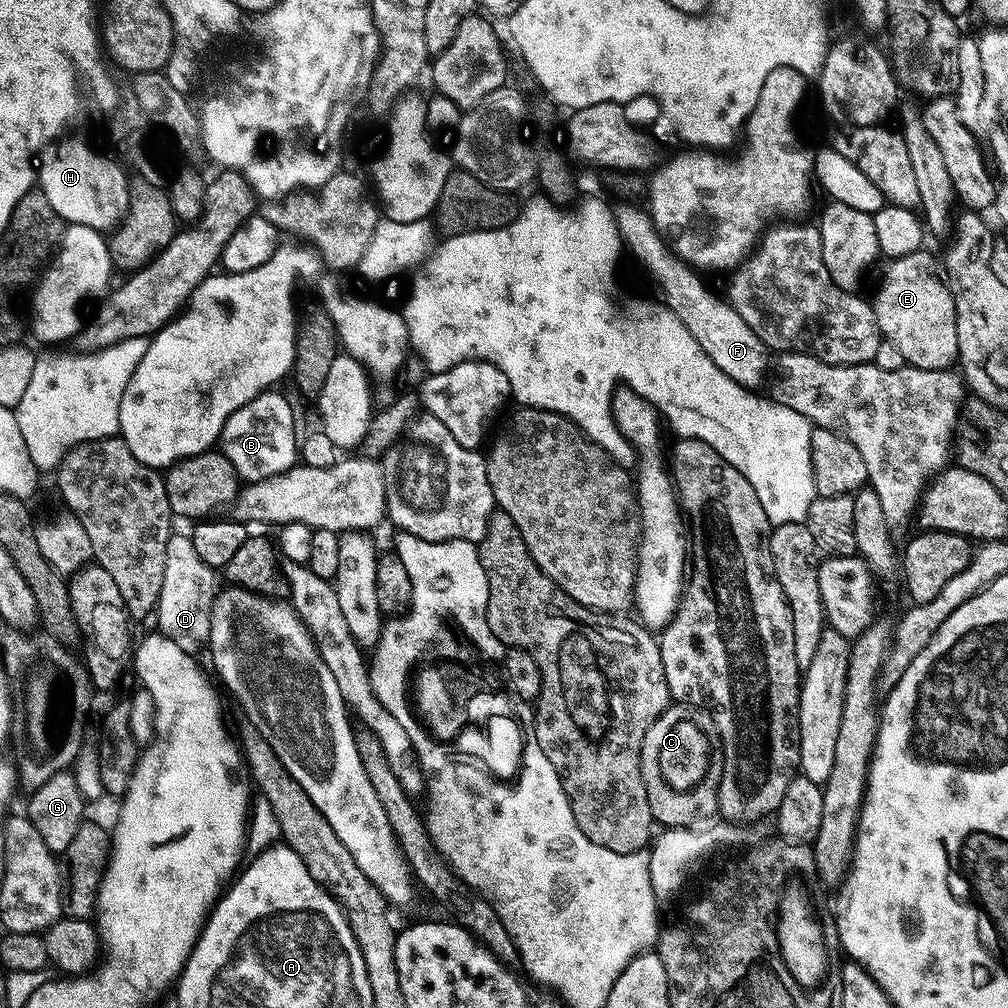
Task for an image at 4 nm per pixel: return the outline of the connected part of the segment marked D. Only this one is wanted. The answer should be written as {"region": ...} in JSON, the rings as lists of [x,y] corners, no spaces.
{"region":[[[172,534],[166,542],[165,570],[162,577],[162,588],[154,611],[154,620],[158,627],[159,635],[170,638],[174,646],[182,646],[182,650],[196,654],[199,648],[203,649],[210,638],[210,614],[212,613],[212,601],[218,591],[216,584],[217,569],[206,566],[202,557],[194,551],[194,542],[191,535]]]}

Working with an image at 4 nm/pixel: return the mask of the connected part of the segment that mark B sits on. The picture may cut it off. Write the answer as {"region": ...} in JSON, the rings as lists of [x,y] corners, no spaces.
{"region":[[[269,390],[258,394],[246,406],[234,410],[222,426],[218,441],[219,451],[234,466],[241,481],[265,480],[274,474],[297,467],[298,439],[294,432],[294,414],[291,412],[291,399],[284,397],[280,390]]]}

